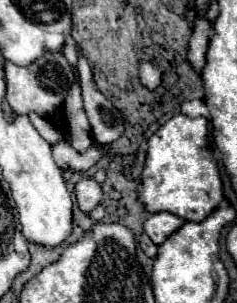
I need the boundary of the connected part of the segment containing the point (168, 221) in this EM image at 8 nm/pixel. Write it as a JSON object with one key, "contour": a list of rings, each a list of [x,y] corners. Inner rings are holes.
{"contour":[[[159,211],[159,213],[151,213],[147,217],[147,221],[143,223],[143,231],[151,237],[151,241],[155,245],[161,245],[175,229],[179,229],[185,221],[173,213],[167,211]]]}

